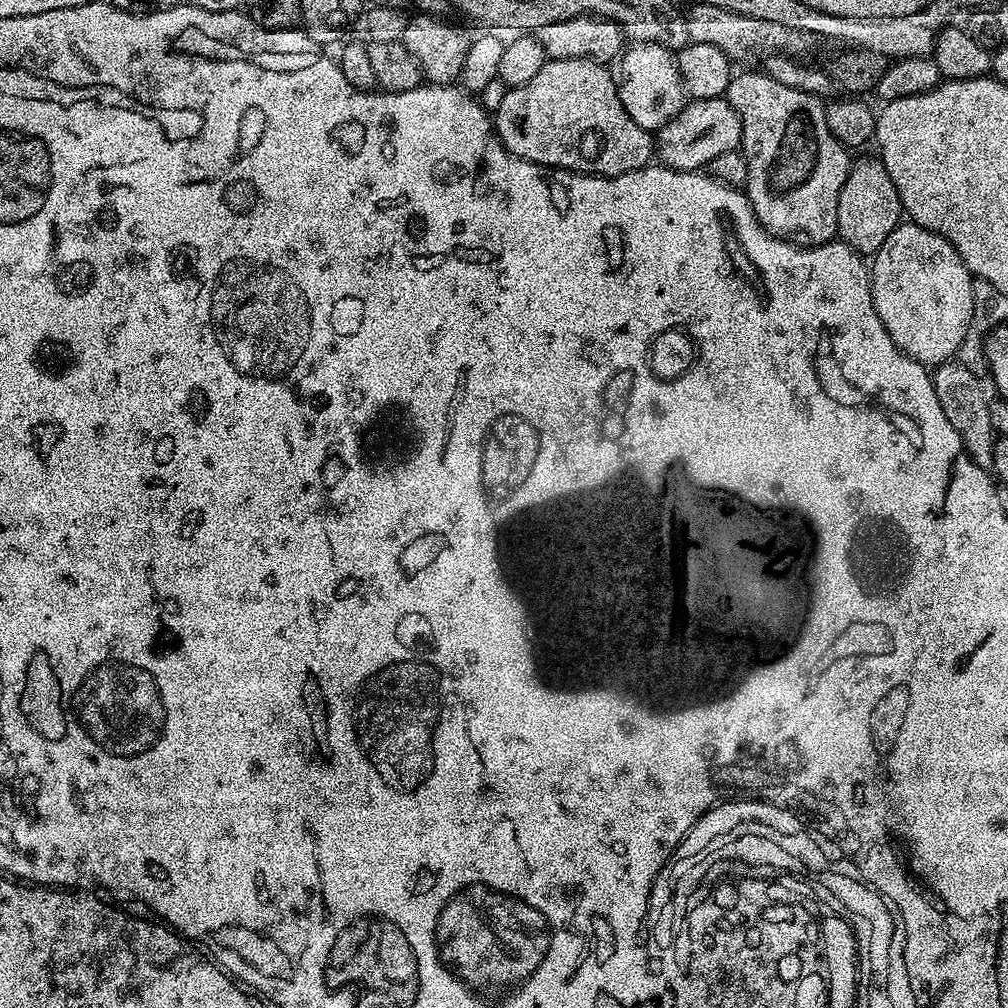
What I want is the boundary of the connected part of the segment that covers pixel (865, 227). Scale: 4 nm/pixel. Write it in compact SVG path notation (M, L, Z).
M875 155L862 157L857 164L855 161L848 169L846 186L842 186L838 198L836 231L839 239L850 245L861 256L871 258L901 222L900 195L890 179L890 174L886 174L884 163Z

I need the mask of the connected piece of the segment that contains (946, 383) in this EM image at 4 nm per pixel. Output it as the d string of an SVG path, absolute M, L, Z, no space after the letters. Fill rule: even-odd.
M949 362L935 365L931 373L932 385L938 394L938 403L950 418L950 426L958 430L958 434L964 443L964 449L970 454L970 458L979 468L991 469L992 445L994 443L994 431L991 424L992 404L980 385L980 380L975 376L973 369L967 363Z

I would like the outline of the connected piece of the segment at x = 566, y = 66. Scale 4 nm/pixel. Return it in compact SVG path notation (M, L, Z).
M566 58L548 60L530 82L508 88L502 106L494 114L496 137L510 154L548 168L583 172L585 176L617 176L647 168L654 160L654 136L630 118L619 98L618 80L598 60Z

